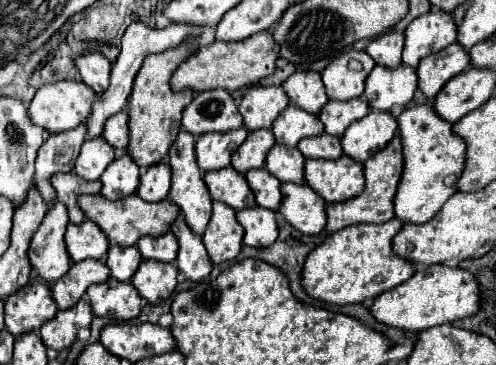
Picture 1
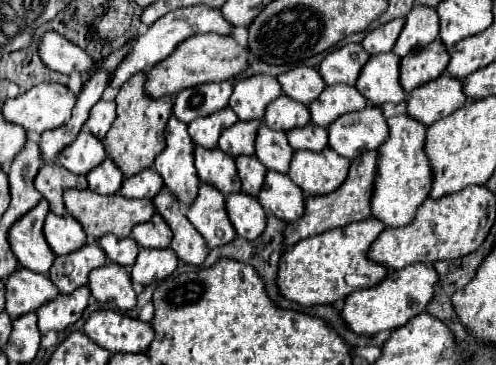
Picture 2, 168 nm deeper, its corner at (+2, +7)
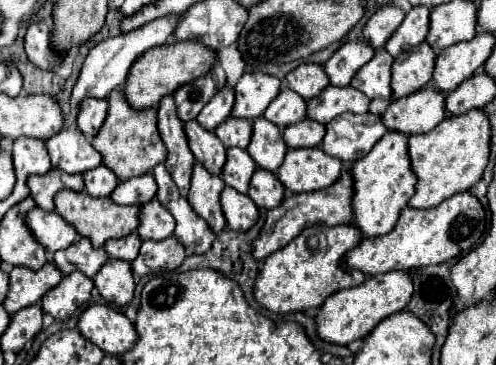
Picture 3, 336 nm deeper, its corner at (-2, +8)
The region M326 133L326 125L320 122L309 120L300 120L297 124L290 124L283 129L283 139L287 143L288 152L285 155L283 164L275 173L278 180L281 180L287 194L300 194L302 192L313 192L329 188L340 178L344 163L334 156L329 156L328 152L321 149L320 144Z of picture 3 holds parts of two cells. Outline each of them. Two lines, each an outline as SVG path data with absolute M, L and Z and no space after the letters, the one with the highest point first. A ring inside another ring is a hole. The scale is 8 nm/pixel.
M309 118L300 120L297 124L290 124L282 131L288 149L320 147L325 133L326 125Z
M321 147L288 149L285 160L283 160L283 164L281 164L275 176L278 180L281 180L287 194L300 194L329 188L340 178L344 168L345 165L341 160L329 156L329 153L324 152Z

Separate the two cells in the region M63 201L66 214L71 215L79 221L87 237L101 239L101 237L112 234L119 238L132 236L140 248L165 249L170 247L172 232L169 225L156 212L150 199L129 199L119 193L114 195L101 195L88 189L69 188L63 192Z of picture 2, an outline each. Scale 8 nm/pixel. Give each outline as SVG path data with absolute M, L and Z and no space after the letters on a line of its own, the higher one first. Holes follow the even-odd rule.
M69 188L63 192L63 201L66 214L71 215L79 221L87 237L101 239L101 237L112 234L119 238L131 236L132 230L137 224L151 220L156 209L150 199L129 199L119 193L114 195L101 195L88 189Z
M157 212L150 221L137 224L131 236L140 248L148 249L165 249L170 247L172 240L171 228Z

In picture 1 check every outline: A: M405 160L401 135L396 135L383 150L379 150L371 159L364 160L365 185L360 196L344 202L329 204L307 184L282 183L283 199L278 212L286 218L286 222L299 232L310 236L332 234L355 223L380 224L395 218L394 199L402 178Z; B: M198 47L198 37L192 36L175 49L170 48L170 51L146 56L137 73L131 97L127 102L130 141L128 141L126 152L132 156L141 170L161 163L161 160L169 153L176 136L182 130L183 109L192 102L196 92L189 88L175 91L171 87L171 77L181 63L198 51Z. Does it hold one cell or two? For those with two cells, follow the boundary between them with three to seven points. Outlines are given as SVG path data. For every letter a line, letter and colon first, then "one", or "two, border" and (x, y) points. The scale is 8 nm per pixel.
A: two, border (328, 203), (325, 208), (326, 232)
B: one

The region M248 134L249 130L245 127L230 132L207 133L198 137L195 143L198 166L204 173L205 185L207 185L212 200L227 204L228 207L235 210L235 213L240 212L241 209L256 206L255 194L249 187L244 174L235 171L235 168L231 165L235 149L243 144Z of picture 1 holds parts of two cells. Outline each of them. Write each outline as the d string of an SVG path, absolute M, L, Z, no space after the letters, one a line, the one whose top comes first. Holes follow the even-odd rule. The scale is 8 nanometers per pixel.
M243 127L230 132L202 134L198 137L195 143L195 153L202 173L232 166L233 153L240 144L243 144L248 134L249 130Z
M232 166L204 173L204 181L212 200L227 204L235 213L256 206L255 194L247 179Z

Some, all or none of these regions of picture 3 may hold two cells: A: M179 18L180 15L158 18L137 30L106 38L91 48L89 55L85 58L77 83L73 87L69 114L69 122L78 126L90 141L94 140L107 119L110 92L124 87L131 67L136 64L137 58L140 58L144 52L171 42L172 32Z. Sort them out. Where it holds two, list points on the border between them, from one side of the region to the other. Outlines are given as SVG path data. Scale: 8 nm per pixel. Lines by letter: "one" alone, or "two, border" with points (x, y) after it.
A: two, border (107, 99), (105, 97), (86, 98), (80, 104), (75, 123)

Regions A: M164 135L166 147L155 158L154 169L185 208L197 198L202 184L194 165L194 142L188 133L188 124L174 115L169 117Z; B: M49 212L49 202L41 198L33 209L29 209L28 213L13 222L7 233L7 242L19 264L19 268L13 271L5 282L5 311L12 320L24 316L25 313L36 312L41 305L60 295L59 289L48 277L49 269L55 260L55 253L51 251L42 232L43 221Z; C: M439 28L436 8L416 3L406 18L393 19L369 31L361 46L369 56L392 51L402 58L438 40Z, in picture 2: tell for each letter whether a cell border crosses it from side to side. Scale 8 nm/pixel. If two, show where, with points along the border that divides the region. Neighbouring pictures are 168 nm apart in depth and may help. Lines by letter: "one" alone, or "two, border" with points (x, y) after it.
A: one
B: two, border (19, 267), (33, 270), (47, 274)
C: two, border (404, 18), (402, 28), (392, 45), (392, 50)

